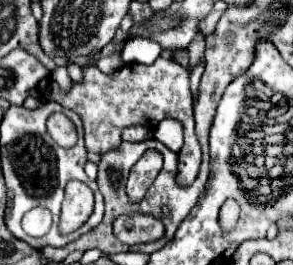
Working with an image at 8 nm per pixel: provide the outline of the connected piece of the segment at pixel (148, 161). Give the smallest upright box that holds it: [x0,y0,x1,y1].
[126,149,162,201]

